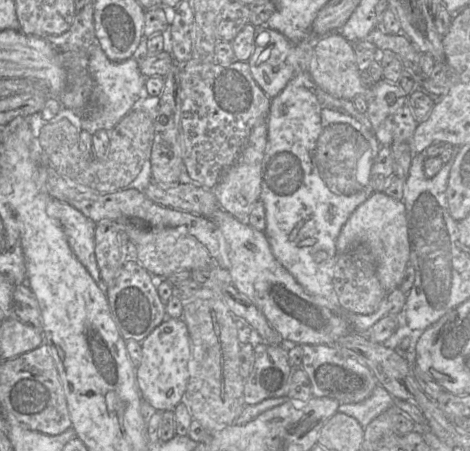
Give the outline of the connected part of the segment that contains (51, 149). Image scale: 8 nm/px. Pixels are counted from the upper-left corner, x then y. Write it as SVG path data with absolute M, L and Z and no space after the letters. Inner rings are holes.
M159 97L142 98L110 131L110 147L105 161L88 160L80 149L80 131L67 119L46 124L39 134L39 143L51 166L63 177L86 186L99 194L111 194L127 188L150 160L154 140L156 109Z

